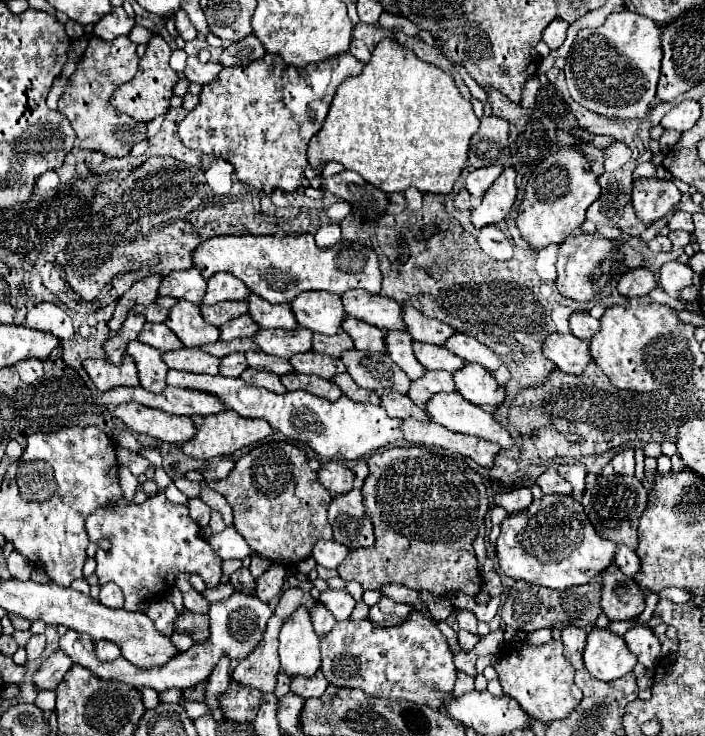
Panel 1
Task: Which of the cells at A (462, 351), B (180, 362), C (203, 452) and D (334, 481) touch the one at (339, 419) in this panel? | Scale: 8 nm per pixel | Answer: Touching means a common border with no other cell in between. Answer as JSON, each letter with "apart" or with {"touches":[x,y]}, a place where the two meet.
{"A":"apart","B":{"touches":[193,373]},"C":{"touches":[251,417]},"D":{"touches":[336,460]}}

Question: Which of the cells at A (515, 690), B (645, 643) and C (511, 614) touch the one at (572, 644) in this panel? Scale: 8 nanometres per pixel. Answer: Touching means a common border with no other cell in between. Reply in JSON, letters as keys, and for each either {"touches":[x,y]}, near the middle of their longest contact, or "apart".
{"A":{"touches":[566,658]},"B":"apart","C":{"touches":[574,626]}}

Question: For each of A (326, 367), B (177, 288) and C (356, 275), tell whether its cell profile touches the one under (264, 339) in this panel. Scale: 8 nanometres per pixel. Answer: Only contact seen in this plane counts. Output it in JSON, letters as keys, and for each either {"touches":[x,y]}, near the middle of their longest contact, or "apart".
{"A":{"touches":[298,352]},"B":"apart","C":"apart"}

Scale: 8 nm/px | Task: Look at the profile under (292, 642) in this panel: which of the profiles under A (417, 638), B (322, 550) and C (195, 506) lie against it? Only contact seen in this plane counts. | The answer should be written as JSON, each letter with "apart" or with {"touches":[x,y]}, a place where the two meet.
{"A":{"touches":[320,653]},"B":"apart","C":"apart"}

